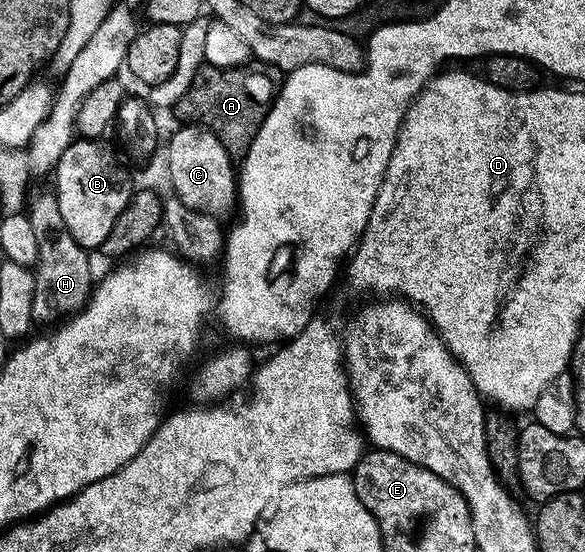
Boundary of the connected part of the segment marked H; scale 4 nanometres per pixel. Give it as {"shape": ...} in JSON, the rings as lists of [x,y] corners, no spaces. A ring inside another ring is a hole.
{"shape":[[[55,194],[29,204],[28,218],[40,245],[36,268],[36,293],[34,294],[34,317],[39,324],[69,320],[78,314],[87,303],[96,287],[96,278],[90,272],[91,256],[68,233],[64,216],[60,214],[60,201]]]}

